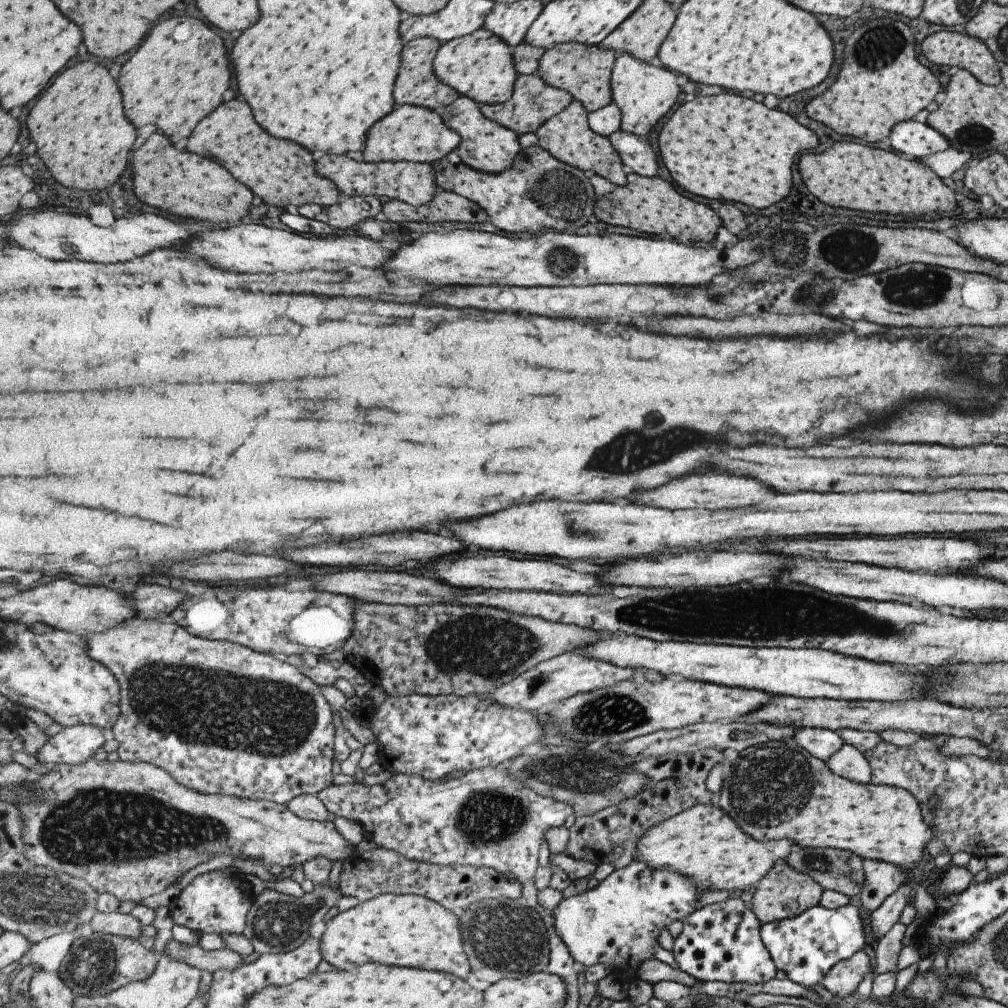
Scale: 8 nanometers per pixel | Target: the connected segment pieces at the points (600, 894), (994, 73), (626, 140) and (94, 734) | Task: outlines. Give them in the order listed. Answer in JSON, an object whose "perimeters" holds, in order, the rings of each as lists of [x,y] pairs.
{"perimeters":[[[[633,860],[626,867],[614,869],[608,876],[600,880],[596,887],[563,899],[557,908],[554,908],[554,925],[556,933],[568,946],[571,956],[583,964],[593,966],[598,962],[606,964],[607,968],[616,971],[620,968],[631,968],[628,973],[636,978],[637,968],[641,962],[652,956],[653,944],[661,928],[666,928],[673,920],[682,920],[693,911],[693,905],[699,890],[695,884],[679,873],[665,870],[651,870],[644,862]]],[[[941,30],[921,42],[921,54],[931,64],[968,70],[979,82],[995,86],[1000,82],[1000,64],[978,38],[967,33]]],[[[619,130],[609,135],[608,141],[619,154],[628,172],[642,177],[656,176],[657,162],[647,140]]],[[[94,724],[66,727],[53,735],[35,758],[48,768],[61,763],[78,765],[90,761],[105,742],[105,732]]]]}

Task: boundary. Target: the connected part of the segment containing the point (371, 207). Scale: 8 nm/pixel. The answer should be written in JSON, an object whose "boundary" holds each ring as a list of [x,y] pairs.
{"boundary":[[[375,195],[344,196],[338,205],[328,207],[315,203],[298,207],[303,216],[326,222],[335,230],[357,229],[367,218],[375,218],[383,210],[384,204]]]}

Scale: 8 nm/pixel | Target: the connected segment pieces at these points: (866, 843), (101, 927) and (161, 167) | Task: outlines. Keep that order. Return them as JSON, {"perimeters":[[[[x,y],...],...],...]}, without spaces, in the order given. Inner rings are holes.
{"perimeters":[[[[791,740],[787,744],[767,741],[738,752],[713,803],[756,841],[787,839],[794,842],[794,847],[831,847],[852,852],[860,859],[900,866],[906,882],[869,914],[874,944],[897,922],[899,913],[907,905],[913,886],[910,866],[925,854],[925,843],[932,835],[911,793],[901,787],[870,782],[861,785],[837,776],[822,760],[791,744]]],[[[121,912],[99,913],[89,923],[93,932],[108,935],[119,935],[120,937],[131,937],[136,939],[142,934],[141,922],[129,915]]],[[[161,132],[153,134],[147,144],[135,152],[135,192],[143,202],[163,208],[169,214],[207,220],[215,224],[227,220],[233,224],[243,220],[255,200],[253,190],[241,184],[219,162],[193,152],[177,150],[171,140]]]]}

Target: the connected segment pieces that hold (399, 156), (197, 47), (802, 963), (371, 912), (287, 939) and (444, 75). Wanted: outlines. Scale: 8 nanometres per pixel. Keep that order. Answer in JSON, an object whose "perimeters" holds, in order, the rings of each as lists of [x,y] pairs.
{"perimeters":[[[[401,105],[383,122],[379,122],[375,130],[371,130],[371,142],[367,142],[363,157],[367,163],[413,161],[432,164],[457,151],[461,144],[459,131],[447,126],[441,112],[424,106]]],[[[167,18],[165,22],[155,26],[155,30],[147,36],[147,42],[143,42],[135,56],[123,66],[119,86],[123,86],[123,98],[127,102],[127,116],[131,118],[131,122],[135,122],[135,126],[139,128],[147,124],[159,124],[159,130],[163,130],[177,144],[185,136],[189,138],[197,124],[223,104],[223,94],[231,88],[231,66],[225,42],[199,18]]],[[[817,904],[791,919],[762,923],[760,939],[776,970],[782,970],[787,979],[809,989],[809,986],[819,984],[838,960],[849,958],[862,948],[865,930],[857,908],[851,904],[834,909],[826,909]]],[[[385,893],[338,913],[325,927],[320,938],[322,955],[337,970],[381,962],[443,970],[461,978],[467,978],[471,972],[457,914],[423,895]]],[[[329,882],[316,884],[311,892],[303,896],[292,898],[277,891],[265,891],[254,900],[248,914],[244,935],[253,942],[256,952],[284,953],[299,948],[306,940],[311,939],[313,928],[323,922],[327,912],[345,896],[340,884],[331,886]]],[[[485,28],[446,42],[435,57],[434,69],[444,83],[455,87],[461,96],[471,97],[481,105],[496,105],[511,100],[519,76],[513,48],[498,34]]]]}

